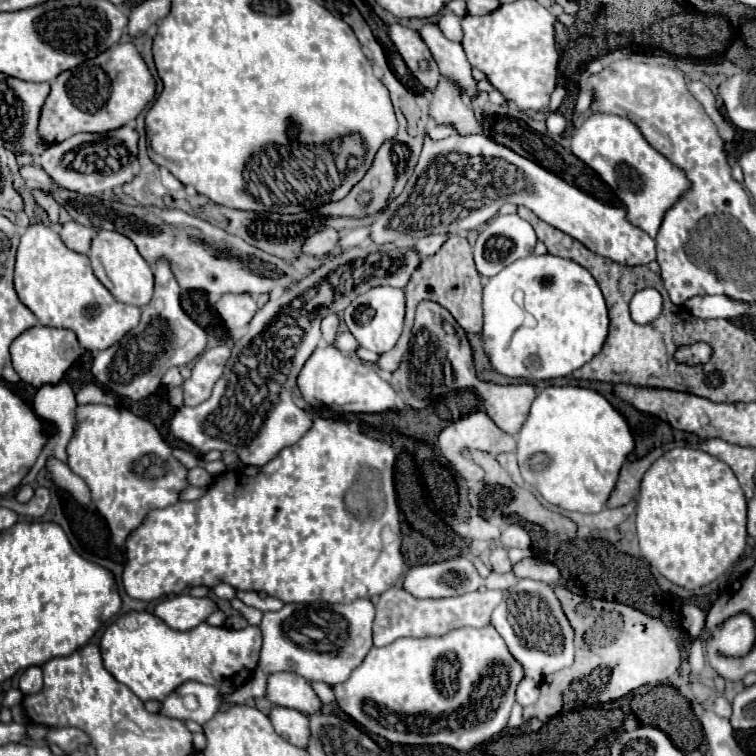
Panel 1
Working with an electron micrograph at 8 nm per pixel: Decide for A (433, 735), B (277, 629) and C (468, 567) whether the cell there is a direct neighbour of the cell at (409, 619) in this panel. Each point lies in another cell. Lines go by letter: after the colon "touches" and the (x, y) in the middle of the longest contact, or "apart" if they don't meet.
A: touches (431, 636)
B: touches (372, 625)
C: touches (433, 598)

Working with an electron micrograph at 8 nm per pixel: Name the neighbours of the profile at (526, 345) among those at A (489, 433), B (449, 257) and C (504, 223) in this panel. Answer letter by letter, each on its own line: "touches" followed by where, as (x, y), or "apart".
A: apart
B: touches (482, 308)
C: touches (507, 265)

